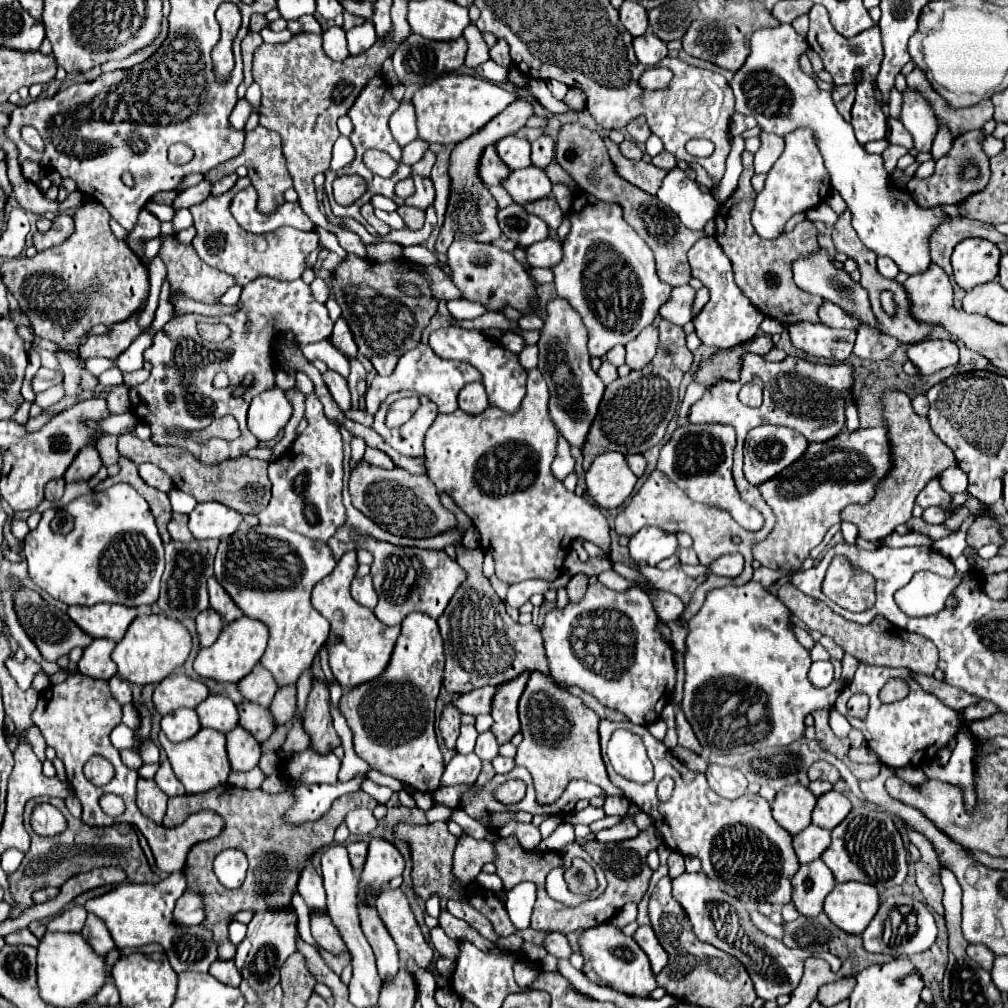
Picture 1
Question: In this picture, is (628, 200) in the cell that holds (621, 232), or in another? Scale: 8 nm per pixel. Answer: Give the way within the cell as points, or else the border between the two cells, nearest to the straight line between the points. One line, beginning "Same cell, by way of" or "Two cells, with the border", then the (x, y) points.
Two cells, with the border (578, 191), (591, 193), (602, 201), (615, 203), (621, 207), (625, 222), (628, 222), (632, 229), (648, 244), (648, 247), (652, 249), (658, 273)

